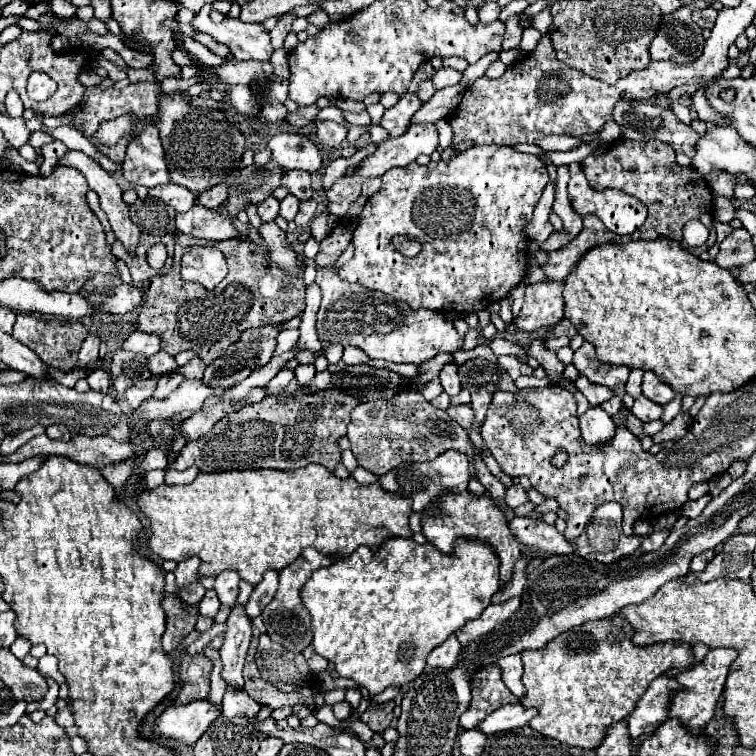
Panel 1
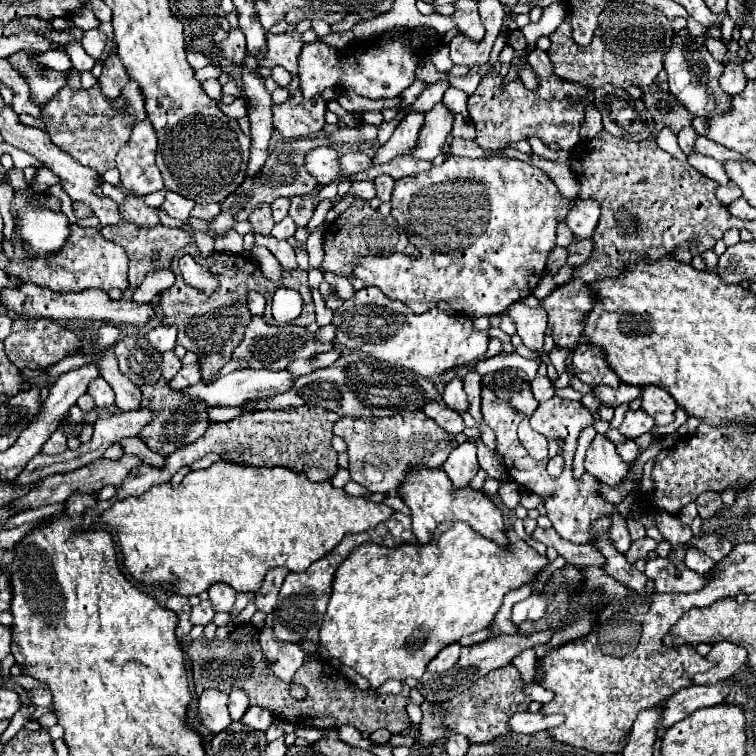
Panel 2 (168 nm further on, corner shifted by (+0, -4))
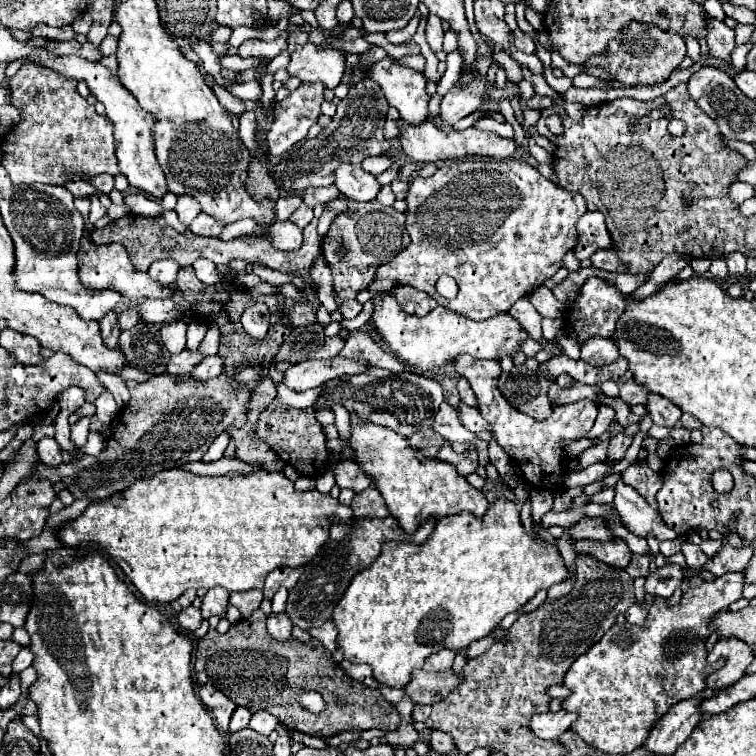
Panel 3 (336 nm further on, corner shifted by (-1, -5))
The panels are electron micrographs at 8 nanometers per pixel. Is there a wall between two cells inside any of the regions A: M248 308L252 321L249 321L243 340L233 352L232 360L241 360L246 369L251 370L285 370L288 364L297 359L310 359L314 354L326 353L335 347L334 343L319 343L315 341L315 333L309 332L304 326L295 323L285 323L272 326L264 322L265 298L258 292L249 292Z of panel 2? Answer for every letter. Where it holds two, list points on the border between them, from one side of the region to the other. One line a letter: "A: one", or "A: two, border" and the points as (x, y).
A: one

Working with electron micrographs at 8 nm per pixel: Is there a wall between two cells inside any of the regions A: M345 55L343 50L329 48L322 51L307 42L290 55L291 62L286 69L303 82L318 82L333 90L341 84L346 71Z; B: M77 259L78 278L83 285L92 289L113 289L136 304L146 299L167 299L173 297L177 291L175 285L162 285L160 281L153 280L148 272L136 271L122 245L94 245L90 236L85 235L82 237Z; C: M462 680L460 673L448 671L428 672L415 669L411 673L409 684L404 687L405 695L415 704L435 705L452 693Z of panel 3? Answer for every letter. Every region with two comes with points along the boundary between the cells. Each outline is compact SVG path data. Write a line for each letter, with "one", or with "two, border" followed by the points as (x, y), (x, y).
A: one
B: one
C: one

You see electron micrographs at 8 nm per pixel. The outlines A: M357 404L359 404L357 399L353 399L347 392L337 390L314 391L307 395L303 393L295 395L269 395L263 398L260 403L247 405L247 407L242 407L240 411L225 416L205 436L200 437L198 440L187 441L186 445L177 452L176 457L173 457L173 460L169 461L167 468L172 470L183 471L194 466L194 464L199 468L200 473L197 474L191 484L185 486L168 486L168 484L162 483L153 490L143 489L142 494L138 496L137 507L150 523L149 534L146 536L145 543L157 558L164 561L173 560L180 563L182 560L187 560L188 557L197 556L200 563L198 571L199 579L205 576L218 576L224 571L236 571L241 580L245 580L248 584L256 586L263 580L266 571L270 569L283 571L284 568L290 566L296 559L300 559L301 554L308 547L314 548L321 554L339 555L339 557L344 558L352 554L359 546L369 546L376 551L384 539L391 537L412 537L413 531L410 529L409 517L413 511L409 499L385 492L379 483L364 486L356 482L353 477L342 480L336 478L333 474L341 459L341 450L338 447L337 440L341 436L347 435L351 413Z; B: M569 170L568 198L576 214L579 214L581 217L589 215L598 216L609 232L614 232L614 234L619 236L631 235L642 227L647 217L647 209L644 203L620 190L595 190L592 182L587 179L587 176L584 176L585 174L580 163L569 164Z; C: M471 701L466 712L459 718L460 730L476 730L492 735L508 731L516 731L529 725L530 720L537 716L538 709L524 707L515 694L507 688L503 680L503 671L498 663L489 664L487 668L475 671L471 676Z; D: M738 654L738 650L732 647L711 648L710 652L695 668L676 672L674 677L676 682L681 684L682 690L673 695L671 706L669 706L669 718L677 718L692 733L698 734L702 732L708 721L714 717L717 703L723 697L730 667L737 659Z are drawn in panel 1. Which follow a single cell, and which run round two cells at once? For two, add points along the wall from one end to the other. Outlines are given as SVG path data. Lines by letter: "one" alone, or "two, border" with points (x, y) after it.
A: two, border (200, 472), (246, 468), (291, 470), (316, 462), (332, 473)
B: one
C: two, border (518, 703), (506, 703), (498, 707), (477, 728)
D: one

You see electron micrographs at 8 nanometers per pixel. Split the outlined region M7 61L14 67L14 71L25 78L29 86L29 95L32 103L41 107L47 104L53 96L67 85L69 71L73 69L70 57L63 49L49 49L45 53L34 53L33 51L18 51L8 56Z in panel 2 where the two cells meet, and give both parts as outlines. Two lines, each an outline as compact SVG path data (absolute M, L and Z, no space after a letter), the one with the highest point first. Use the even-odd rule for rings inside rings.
M49 49L45 53L38 53L36 62L44 66L48 66L58 72L67 72L73 69L70 57L63 49Z
M18 51L8 56L7 61L25 78L32 103L41 107L67 85L68 74L39 64L36 56L38 53L33 51Z

